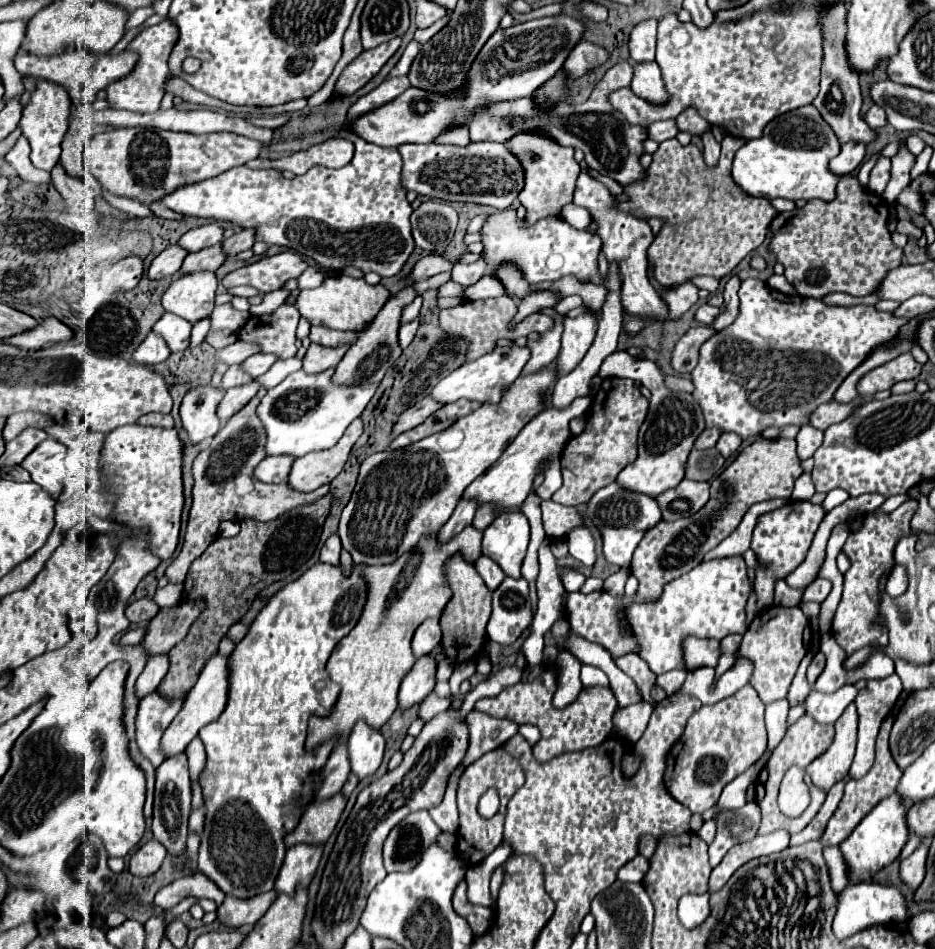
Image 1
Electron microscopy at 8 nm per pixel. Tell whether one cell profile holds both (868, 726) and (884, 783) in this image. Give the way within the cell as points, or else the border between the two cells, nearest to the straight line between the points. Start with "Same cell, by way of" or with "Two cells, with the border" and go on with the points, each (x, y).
Two cells, with the border (851, 778), (863, 778), (873, 767), (876, 739), (883, 720), (888, 716)

